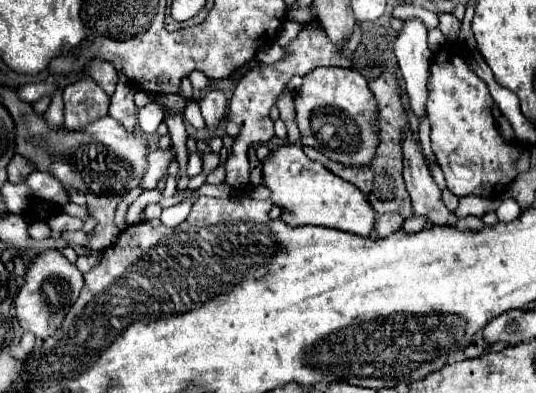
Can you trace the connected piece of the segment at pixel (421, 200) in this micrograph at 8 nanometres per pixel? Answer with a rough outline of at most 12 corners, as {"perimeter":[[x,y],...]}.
{"perimeter":[[411,129],[403,137],[403,177],[415,215],[457,225],[443,205]]}

